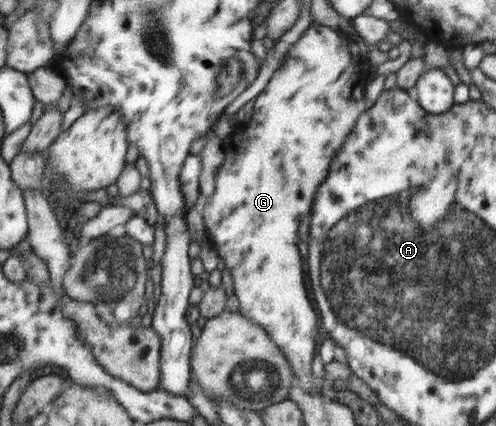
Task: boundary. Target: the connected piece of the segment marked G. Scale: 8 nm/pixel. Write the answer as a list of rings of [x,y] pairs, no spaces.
[[[312,22],[304,32],[300,35],[299,39],[292,43],[290,48],[284,54],[285,60],[280,62],[272,73],[269,81],[264,86],[264,89],[255,97],[252,111],[249,117],[245,117],[247,120],[246,128],[236,128],[230,136],[225,139],[223,143],[224,160],[216,173],[214,181],[214,196],[206,202],[204,206],[203,218],[205,229],[208,230],[210,236],[212,236],[212,249],[216,252],[217,258],[222,260],[224,268],[227,268],[228,274],[232,279],[232,290],[238,301],[238,310],[242,316],[247,317],[254,324],[265,329],[265,332],[269,335],[270,340],[273,340],[277,345],[279,352],[283,354],[285,360],[288,361],[289,368],[293,371],[294,380],[297,387],[302,388],[308,395],[312,395],[314,399],[320,396],[315,392],[313,384],[313,375],[310,372],[310,360],[314,356],[314,336],[318,334],[318,318],[308,302],[308,296],[306,296],[306,290],[304,290],[304,276],[302,276],[302,262],[300,262],[300,256],[298,256],[298,250],[296,250],[296,222],[298,220],[308,217],[308,210],[314,204],[314,191],[320,183],[324,182],[326,172],[328,172],[328,165],[330,165],[330,159],[332,159],[342,145],[342,141],[346,139],[348,131],[354,125],[356,118],[360,116],[361,112],[366,111],[370,104],[366,102],[366,96],[361,94],[362,87],[360,85],[358,76],[355,75],[354,60],[352,60],[352,52],[350,52],[350,41],[354,39],[354,35],[350,35],[350,31],[347,27],[343,27],[340,30],[332,30],[330,27],[319,25],[316,22]]]

